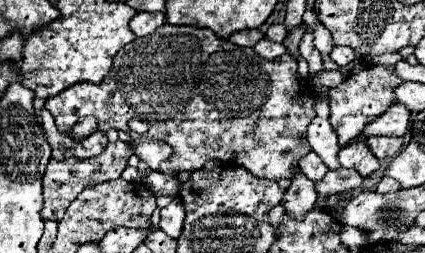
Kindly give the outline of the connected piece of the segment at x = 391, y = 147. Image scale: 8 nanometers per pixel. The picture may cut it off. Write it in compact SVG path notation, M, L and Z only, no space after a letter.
M369 137L367 145L373 151L373 155L381 161L387 157L395 157L401 151L403 139L401 137Z

